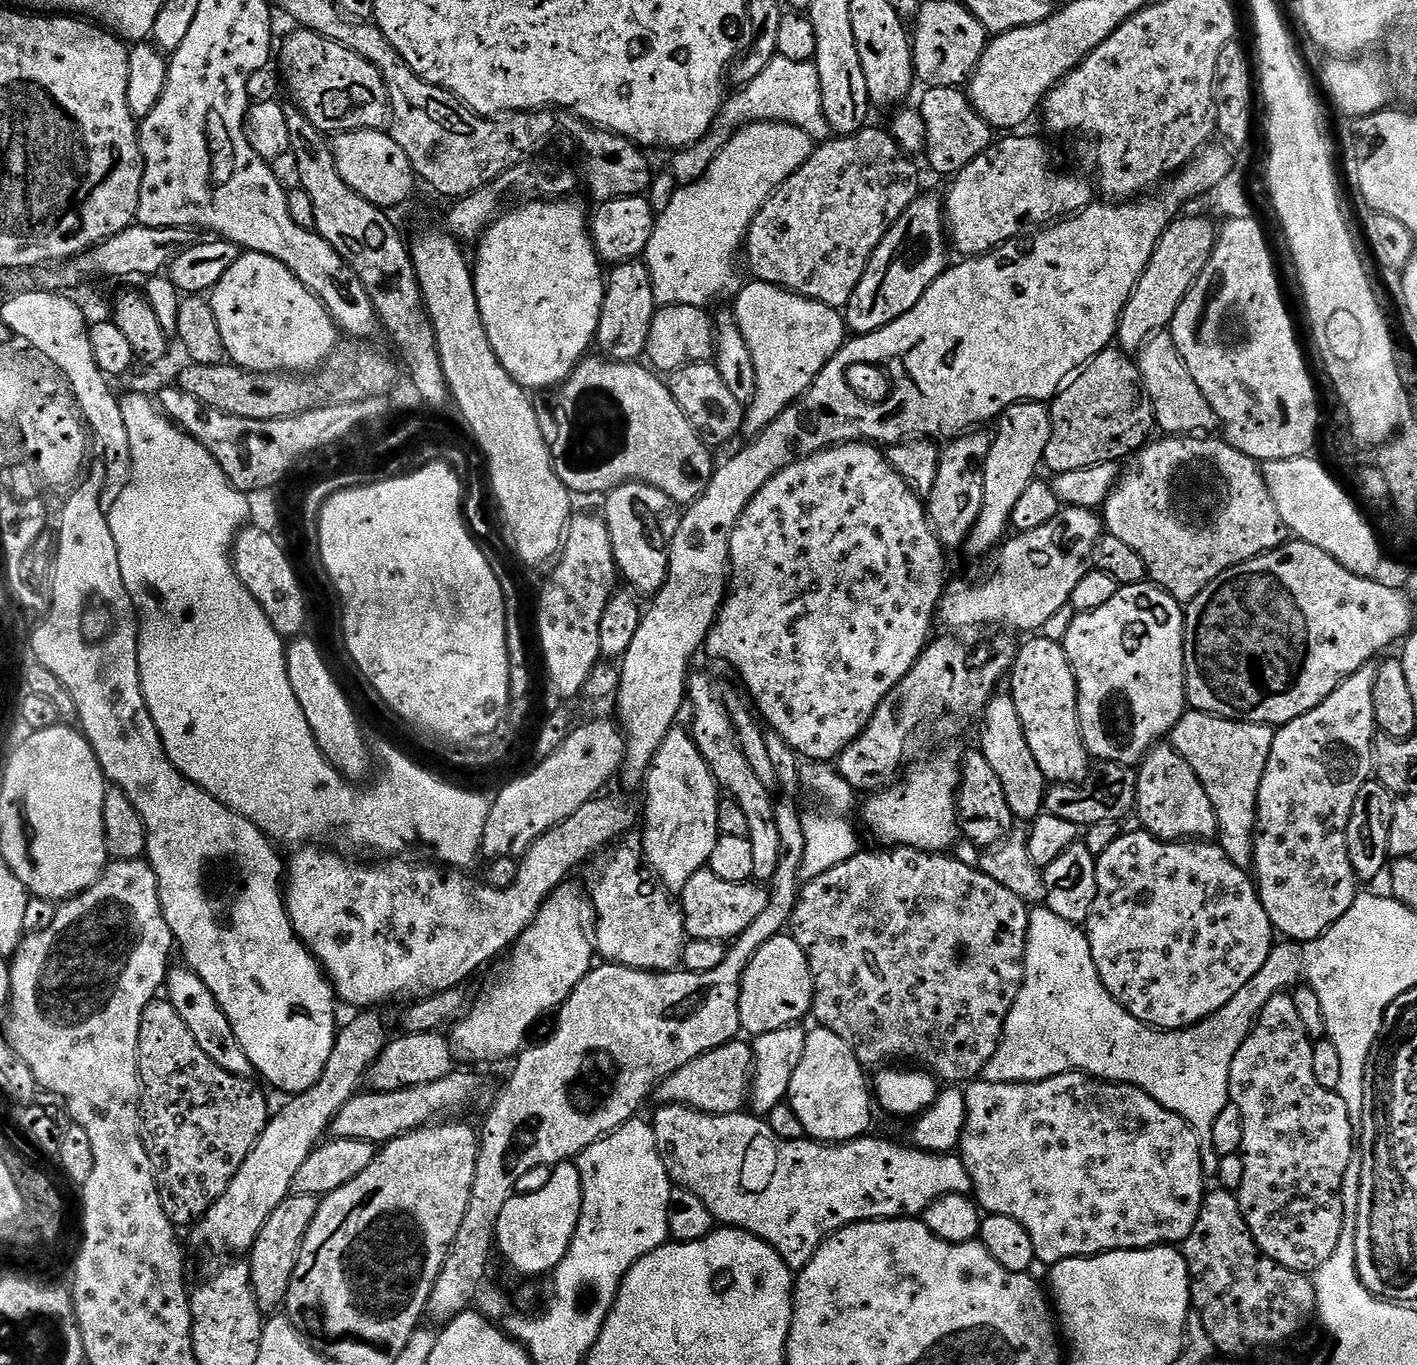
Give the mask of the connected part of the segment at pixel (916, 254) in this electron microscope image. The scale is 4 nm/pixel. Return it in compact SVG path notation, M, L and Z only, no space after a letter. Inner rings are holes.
M921 194L914 203L904 211L902 218L890 226L890 230L882 238L882 242L874 250L870 262L866 266L866 274L862 274L862 282L854 290L846 309L846 328L849 333L865 336L906 314L906 310L914 310L914 306L930 290L944 269L949 267L948 252L950 253L950 240L946 235L946 212L942 207L942 200L936 196Z

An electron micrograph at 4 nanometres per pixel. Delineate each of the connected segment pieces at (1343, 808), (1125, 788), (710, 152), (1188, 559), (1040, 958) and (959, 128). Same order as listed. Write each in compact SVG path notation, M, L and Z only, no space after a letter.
M1375 663L1362 665L1353 676L1341 682L1344 685L1344 700L1330 700L1325 695L1320 704L1314 706L1314 710L1302 714L1302 718L1294 718L1289 724L1282 724L1276 728L1274 746L1270 746L1270 762L1266 762L1266 774L1262 774L1262 786L1258 794L1256 833L1252 839L1252 862L1254 865L1254 883L1260 893L1262 906L1270 918L1273 929L1279 935L1281 932L1284 935L1281 937L1285 941L1307 942L1316 940L1327 928L1334 926L1334 922L1338 922L1338 918L1342 918L1342 914L1346 914L1346 910L1350 910L1350 906L1354 906L1356 901L1358 877L1352 869L1352 863L1348 857L1348 827L1352 817L1354 798L1358 798L1358 790L1362 790L1362 786L1367 780L1373 779L1374 757L1378 739L1376 720L1368 720L1368 724L1364 724L1364 720L1356 720L1356 716L1360 716L1360 704L1368 704L1368 708L1374 708L1374 686L1377 673L1378 668Z
M1101 763L1099 767L1097 772L1095 769L1077 783L1049 787L1044 798L1044 812L1081 826L1123 821L1123 816L1128 811L1131 813L1136 806L1137 773L1123 764Z
M779 54L773 58L749 84L739 89L736 97L729 99L721 108L708 133L697 144L677 151L672 160L670 175L677 185L692 184L708 173L708 168L721 150L732 141L733 136L741 128L753 122L775 122L792 124L802 130L814 142L824 142L833 135L830 122L822 110L822 90L815 63L790 62L790 58L782 58Z
M1160 438L1155 442L1149 442L1131 457L1128 469L1123 469L1122 475L1119 477L1118 483L1112 489L1109 497L1104 502L1102 509L1102 520L1106 525L1107 531L1114 537L1119 538L1121 542L1126 542L1126 546L1130 546L1130 550L1134 550L1134 554L1138 554L1138 558L1142 558L1144 570L1147 579L1155 584L1157 588L1164 589L1178 601L1190 602L1198 594L1202 594L1202 590L1206 590L1206 586L1210 586L1210 582L1214 582L1214 578L1218 578L1218 574L1222 574L1226 570L1230 570L1234 566L1244 564L1247 560L1252 560L1256 556L1263 556L1266 552L1272 552L1286 540L1286 529L1282 518L1278 514L1278 506L1274 506L1274 498L1270 498L1270 490L1264 481L1264 474L1261 465L1255 460L1251 460L1246 454L1242 454L1227 439L1219 438Z
M1047 906L1033 907L1028 913L1028 941L1026 942L1026 954L1024 955L1024 985L1020 988L1018 998L1004 1023L1004 1037L1000 1039L998 1050L983 1070L983 1079L989 1084L1037 1084L1040 1080L1049 1080L1067 1072L1083 1072L1085 1076L1095 1078L1100 1072L1108 1072L1108 1068L1110 1068L1110 1056L1108 1054L1110 1054L1110 1044L1114 1044L1114 1040L1118 1038L1118 1028L1120 1026L1126 1026L1126 1028L1130 1026L1132 1028L1135 1021L1134 1017L1109 994L1106 986L1100 981L1100 975L1094 966L1094 954L1090 950L1087 931L1079 924L1066 922L1066 918L1058 918L1058 914L1054 914L1054 910L1050 910Z
M929 88L923 94L918 111L926 126L928 164L940 176L955 177L993 143L993 129L976 113L976 107L960 88Z

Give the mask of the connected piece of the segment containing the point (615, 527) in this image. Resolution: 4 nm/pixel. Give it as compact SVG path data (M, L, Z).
M639 482L615 488L607 493L605 500L608 501L604 504L602 519L610 530L610 542L619 575L623 579L625 576L637 593L659 592L668 577L670 538L680 525L681 509L662 490Z

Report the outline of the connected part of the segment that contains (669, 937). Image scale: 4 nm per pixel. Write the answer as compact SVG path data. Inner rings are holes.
M624 852L617 860L612 860L604 868L600 881L592 888L592 904L596 907L596 932L594 928L594 948L604 955L610 964L620 964L623 968L636 968L639 972L661 974L681 967L684 959L686 933L684 914L679 907L672 905L673 897L667 891L651 892L644 888L644 876L640 873L642 860L639 855Z

